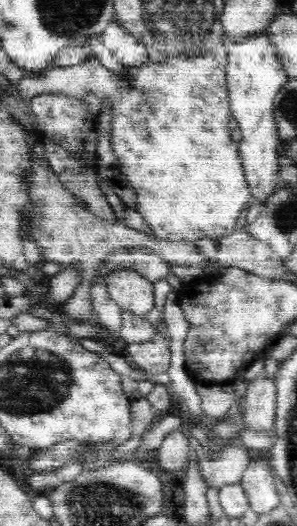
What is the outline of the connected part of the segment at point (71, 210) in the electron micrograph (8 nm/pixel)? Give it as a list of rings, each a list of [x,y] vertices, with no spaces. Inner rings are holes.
[[[31,157],[31,169],[34,169],[34,175],[32,175],[32,177],[30,177],[30,181],[32,181],[32,189],[30,189],[30,197],[32,197],[32,201],[36,201],[36,205],[38,205],[38,211],[36,211],[36,213],[34,213],[34,215],[32,215],[32,217],[30,217],[30,233],[32,233],[32,239],[34,239],[34,241],[36,241],[36,244],[40,245],[40,249],[42,249],[42,251],[39,251],[40,260],[37,263],[35,263],[34,265],[31,265],[31,267],[39,268],[41,270],[41,277],[46,278],[46,279],[48,277],[52,277],[52,276],[62,272],[62,267],[69,267],[69,269],[70,269],[70,267],[75,267],[75,270],[80,272],[80,280],[78,283],[78,287],[76,287],[74,289],[74,295],[72,295],[70,297],[70,299],[68,299],[67,301],[63,302],[64,303],[63,309],[57,310],[57,308],[53,308],[52,306],[50,306],[51,309],[54,309],[54,312],[58,311],[58,313],[60,315],[64,316],[65,319],[70,319],[70,321],[74,321],[74,322],[92,321],[92,317],[93,317],[93,300],[92,300],[93,280],[98,279],[98,275],[101,274],[102,267],[104,267],[106,265],[106,262],[109,261],[108,260],[109,257],[115,251],[118,251],[118,250],[122,250],[122,249],[126,249],[126,248],[134,248],[134,247],[143,247],[144,249],[149,249],[150,251],[153,251],[158,257],[163,257],[163,260],[168,262],[168,264],[170,264],[170,265],[193,267],[196,269],[201,269],[205,274],[214,275],[211,272],[211,264],[213,262],[211,261],[210,258],[207,258],[204,254],[201,254],[200,250],[198,250],[198,248],[196,248],[196,246],[194,246],[194,244],[184,242],[184,241],[173,242],[173,241],[168,241],[168,240],[161,240],[158,238],[152,238],[152,236],[148,236],[148,234],[146,234],[144,232],[140,232],[138,230],[129,228],[128,226],[125,226],[124,224],[122,224],[118,221],[116,223],[108,223],[104,219],[98,219],[98,216],[96,216],[92,212],[90,212],[89,209],[84,209],[84,207],[80,207],[80,205],[78,205],[78,203],[76,203],[76,196],[74,196],[74,193],[68,192],[68,190],[66,190],[66,187],[61,182],[61,180],[58,179],[58,175],[54,175],[54,173],[52,173],[52,171],[50,171],[50,169],[48,169],[48,167],[44,167],[44,165],[42,165],[42,161],[40,161],[40,163],[38,163],[38,159],[36,159],[36,163],[34,163],[34,167],[32,167],[32,157]]]

